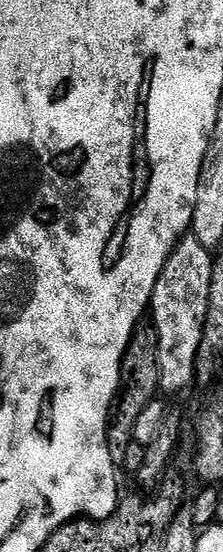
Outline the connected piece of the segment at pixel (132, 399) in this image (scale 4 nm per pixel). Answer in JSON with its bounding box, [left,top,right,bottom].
[108,322,160,465]

